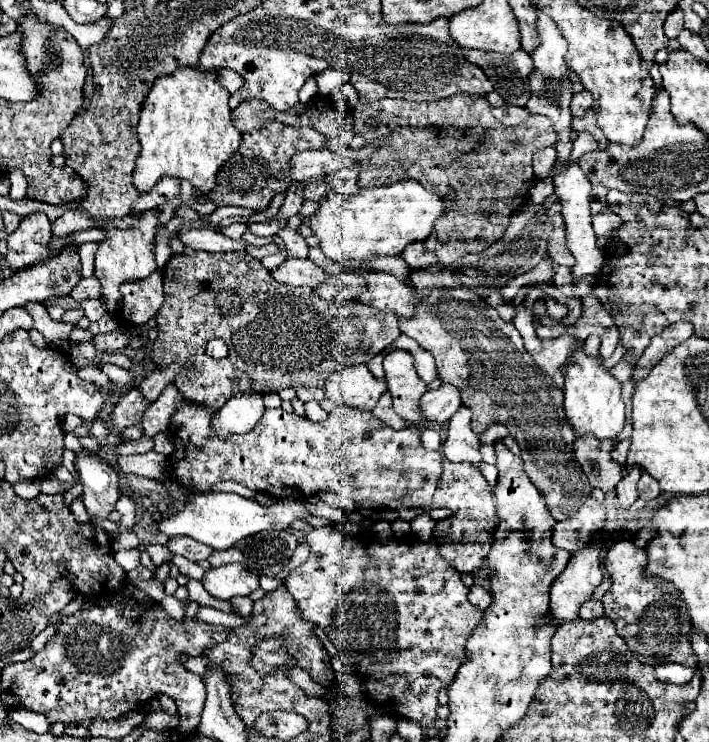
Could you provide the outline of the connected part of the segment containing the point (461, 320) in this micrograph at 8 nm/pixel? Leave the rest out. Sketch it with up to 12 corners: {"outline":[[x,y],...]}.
{"outline":[[432,299],[400,331],[482,435],[516,429],[554,521],[588,499],[562,389],[494,307]]}

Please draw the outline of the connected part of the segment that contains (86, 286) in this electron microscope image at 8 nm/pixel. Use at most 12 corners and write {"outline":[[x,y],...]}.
{"outline":[[96,277],[80,279],[72,289],[76,301],[100,299]]}

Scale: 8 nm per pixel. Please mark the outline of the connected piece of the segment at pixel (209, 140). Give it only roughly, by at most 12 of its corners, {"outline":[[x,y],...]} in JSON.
{"outline":[[216,71],[154,81],[132,181],[200,201],[242,139]]}

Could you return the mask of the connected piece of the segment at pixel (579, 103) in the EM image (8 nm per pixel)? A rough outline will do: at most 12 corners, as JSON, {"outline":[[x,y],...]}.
{"outline":[[588,91],[574,93],[570,101],[572,117],[582,117],[592,107]]}

